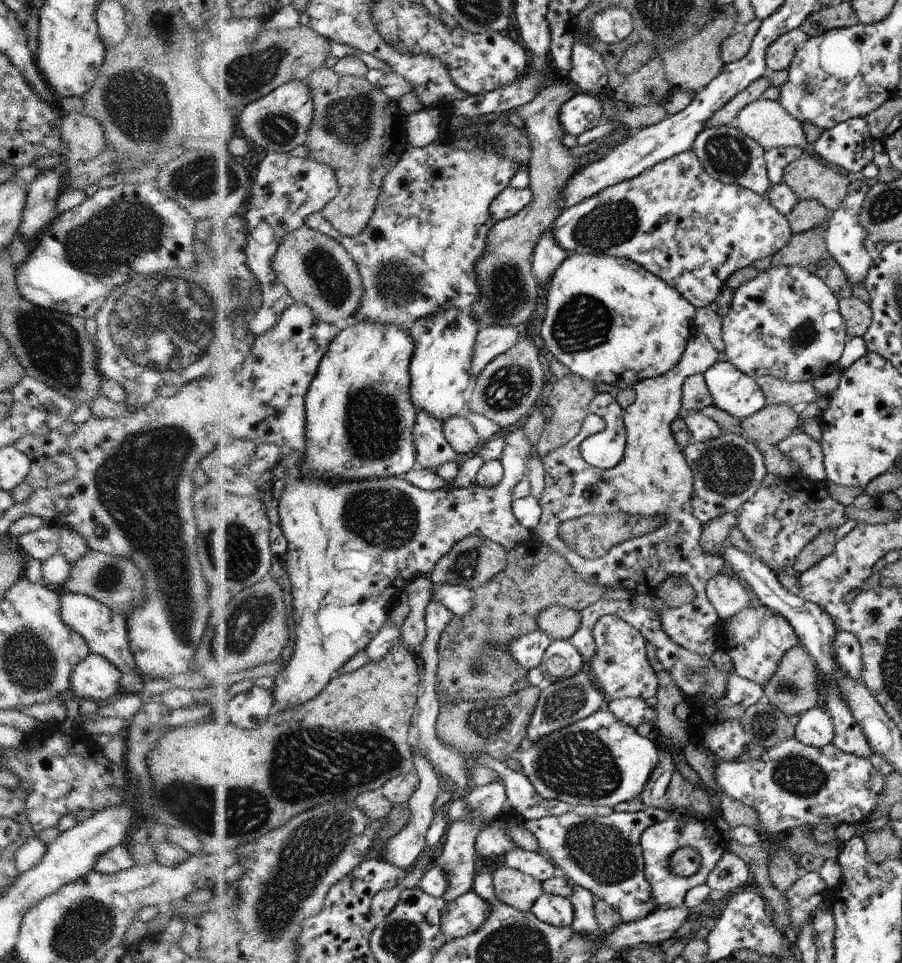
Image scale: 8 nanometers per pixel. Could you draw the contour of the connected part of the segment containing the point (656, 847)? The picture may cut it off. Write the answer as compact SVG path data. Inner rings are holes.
M684 808L669 812L666 820L646 828L639 839L643 854L643 872L647 884L650 884L652 900L654 900L654 904L658 909L681 907L684 904L684 896L688 894L688 890L706 882L708 874L716 867L726 848L728 848L726 840L718 832L713 816L692 813L689 810L684 810ZM684 846L694 848L702 858L698 872L688 877L676 876L668 866L670 856L678 848L684 848Z

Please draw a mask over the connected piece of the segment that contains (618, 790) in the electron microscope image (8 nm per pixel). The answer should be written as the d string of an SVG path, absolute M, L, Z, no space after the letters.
M605 707L566 728L558 730L558 732L540 738L538 742L522 740L521 746L513 754L513 757L520 762L522 772L542 798L560 800L574 807L578 804L614 807L620 802L636 798L643 792L644 786L647 785L656 765L660 762L656 744L652 740L648 740L647 737L642 738L636 732L635 727L620 722L615 714L612 714L612 711Z

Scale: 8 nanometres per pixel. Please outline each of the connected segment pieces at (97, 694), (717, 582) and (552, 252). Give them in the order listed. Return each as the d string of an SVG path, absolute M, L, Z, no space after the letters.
M90 652L71 673L70 694L78 700L106 700L120 692L122 676L123 674L112 662Z
M720 572L707 585L707 597L715 605L720 621L728 620L740 610L744 610L750 602L750 594L736 576L728 576Z
M548 229L540 237L534 256L531 257L531 270L535 275L538 288L547 290L552 275L566 257L566 250L558 246L558 242L552 236L552 229Z

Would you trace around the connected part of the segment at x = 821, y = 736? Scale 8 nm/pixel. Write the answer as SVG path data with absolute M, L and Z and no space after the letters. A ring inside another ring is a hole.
M813 707L799 718L795 729L795 738L810 747L823 748L832 744L832 718L822 708Z

